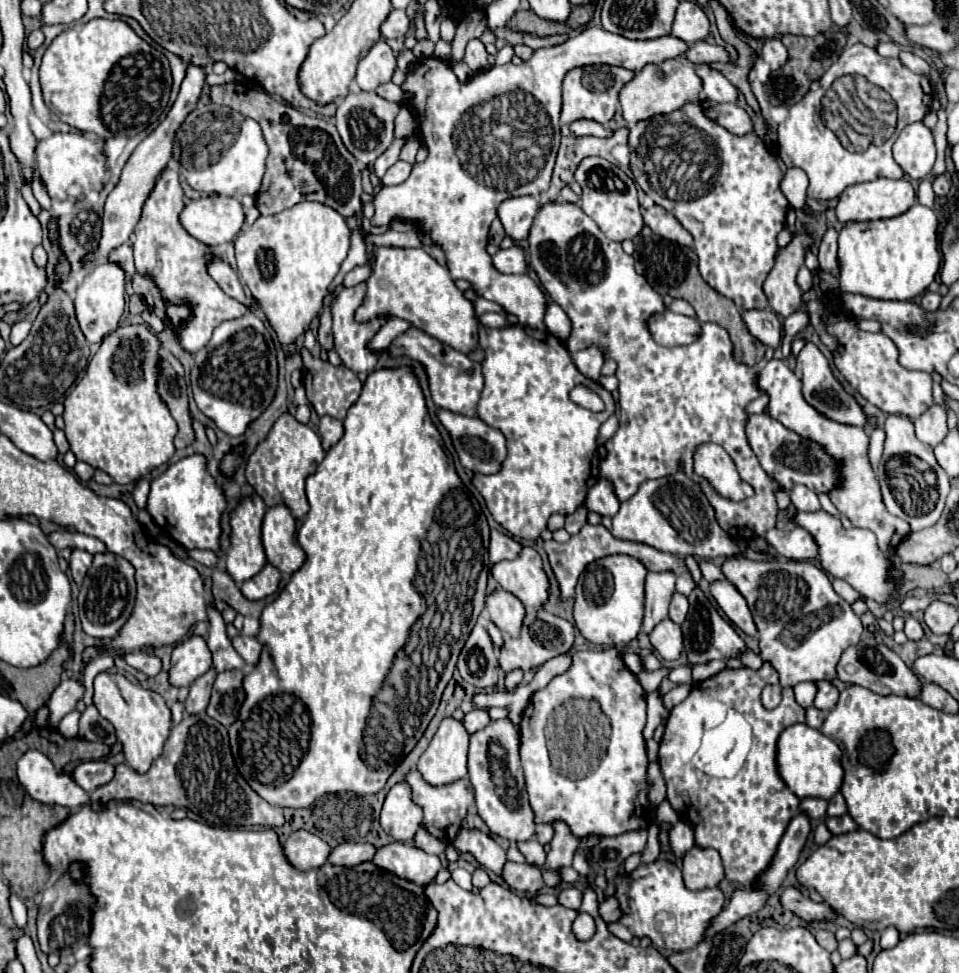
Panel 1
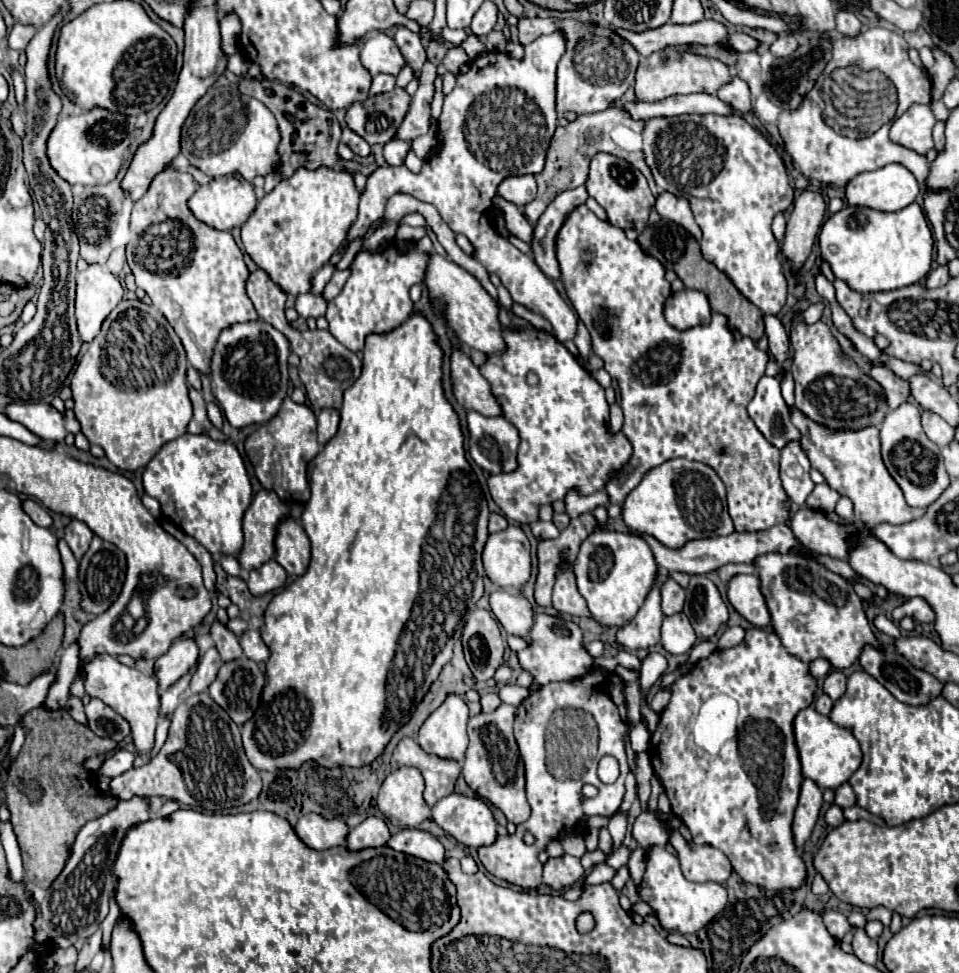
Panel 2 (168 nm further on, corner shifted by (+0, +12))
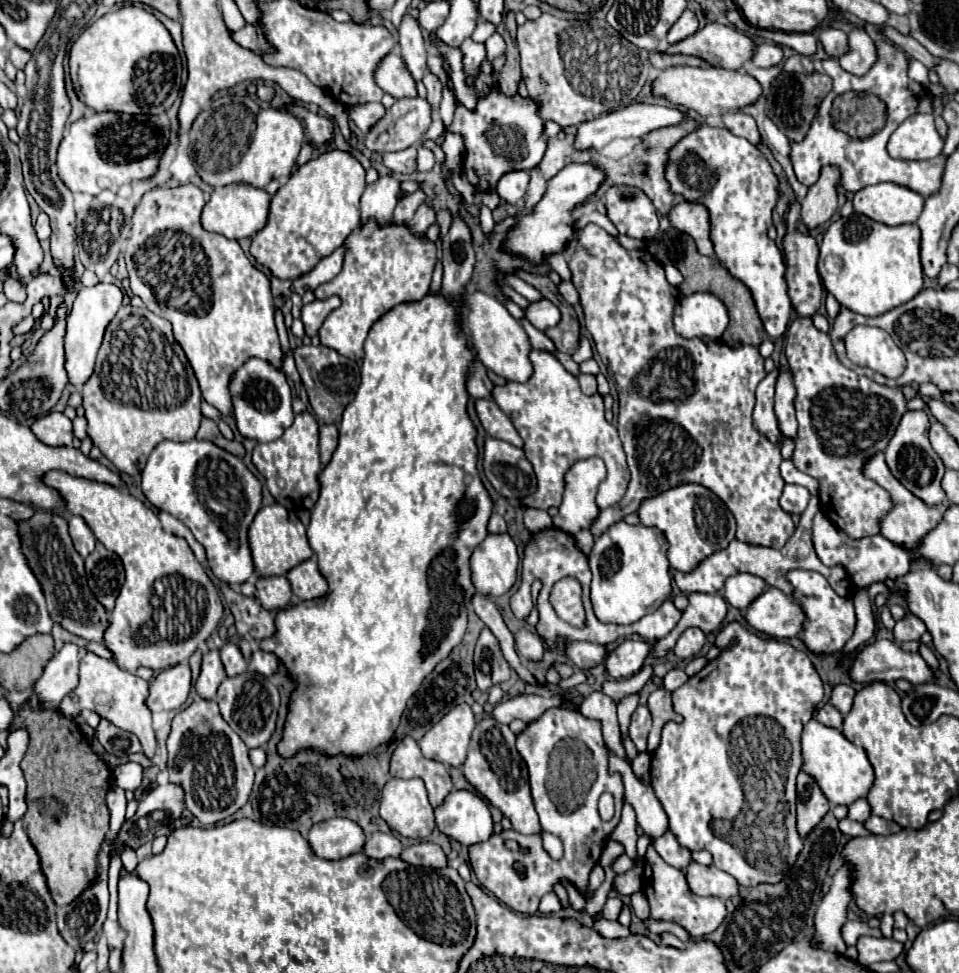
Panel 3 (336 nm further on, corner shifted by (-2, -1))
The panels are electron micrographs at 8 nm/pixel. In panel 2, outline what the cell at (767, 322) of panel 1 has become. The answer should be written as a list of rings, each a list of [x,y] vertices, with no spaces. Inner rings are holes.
[[[764,316],[766,324],[766,336],[770,342],[770,354],[776,358],[776,362],[786,362],[790,358],[790,340],[776,316]]]

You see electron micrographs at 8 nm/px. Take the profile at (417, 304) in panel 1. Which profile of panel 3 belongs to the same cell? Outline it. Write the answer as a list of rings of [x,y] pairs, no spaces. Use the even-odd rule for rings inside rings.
[[[470,291],[466,303],[466,331],[484,367],[492,369],[496,375],[508,381],[524,383],[532,375],[532,365],[528,361],[528,353],[532,347],[528,335],[500,301],[482,291]]]

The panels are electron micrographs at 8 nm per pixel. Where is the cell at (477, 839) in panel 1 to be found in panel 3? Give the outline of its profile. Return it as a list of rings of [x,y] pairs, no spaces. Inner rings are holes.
[[[452,791],[434,813],[440,833],[466,847],[484,843],[494,833],[488,803],[470,791]]]

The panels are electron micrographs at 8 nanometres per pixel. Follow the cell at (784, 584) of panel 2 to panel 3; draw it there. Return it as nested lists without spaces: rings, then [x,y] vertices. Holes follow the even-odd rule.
[[[794,569],[786,573],[786,581],[794,587],[792,597],[806,615],[806,621],[800,633],[800,639],[806,645],[806,649],[822,657],[838,653],[846,645],[846,641],[854,635],[854,629],[856,629],[856,611],[854,611],[852,599],[840,597],[820,573]]]

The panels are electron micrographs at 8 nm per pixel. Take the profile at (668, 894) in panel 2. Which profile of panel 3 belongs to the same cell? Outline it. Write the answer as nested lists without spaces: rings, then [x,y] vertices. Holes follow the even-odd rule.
[[[648,847],[648,855],[646,855],[646,863],[644,863],[642,891],[650,903],[650,917],[674,921],[680,927],[684,927],[690,933],[690,937],[704,937],[704,935],[716,931],[726,917],[726,905],[718,897],[694,895],[686,883],[684,873],[676,867],[670,867],[668,863],[664,863],[662,857],[652,847]]]

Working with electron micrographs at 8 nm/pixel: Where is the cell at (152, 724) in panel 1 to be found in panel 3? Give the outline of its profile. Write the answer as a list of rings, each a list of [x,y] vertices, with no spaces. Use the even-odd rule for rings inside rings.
[[[86,653],[80,661],[80,683],[78,687],[64,697],[60,703],[60,711],[66,717],[76,717],[80,711],[96,711],[100,717],[108,719],[116,727],[134,733],[144,749],[146,757],[152,757],[156,751],[156,739],[154,739],[154,729],[152,729],[152,713],[146,705],[148,697],[148,681],[120,669],[114,661],[96,657],[94,653]]]

